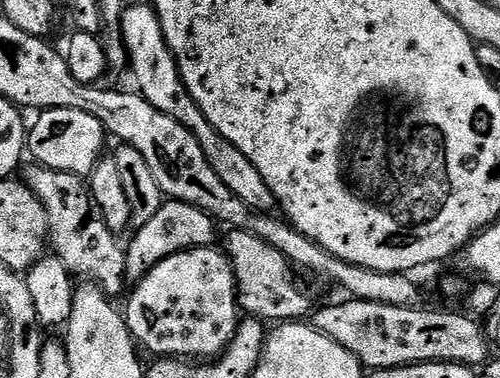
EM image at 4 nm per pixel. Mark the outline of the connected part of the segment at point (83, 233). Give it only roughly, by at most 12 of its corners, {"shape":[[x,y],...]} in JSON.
{"shape":[[30,162],[48,244],[110,298],[128,288],[126,249],[89,183]]}

